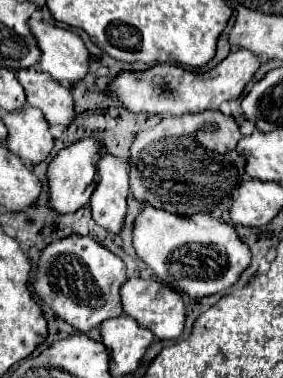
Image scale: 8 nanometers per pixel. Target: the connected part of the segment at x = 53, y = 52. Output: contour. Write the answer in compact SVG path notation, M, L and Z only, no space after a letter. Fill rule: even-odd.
M37 19L29 21L29 29L31 33L35 33L41 51L41 71L63 83L75 83L85 77L91 55L75 31L49 25Z

